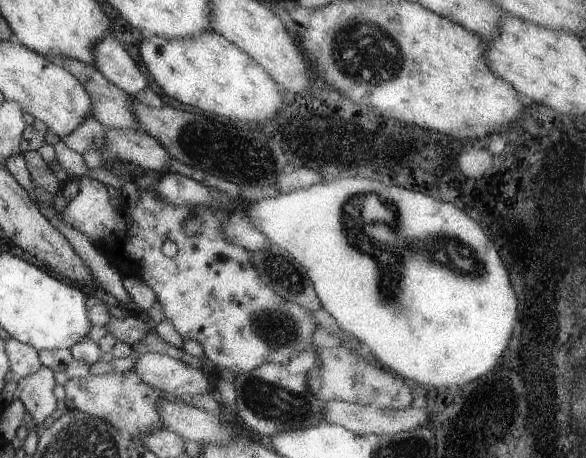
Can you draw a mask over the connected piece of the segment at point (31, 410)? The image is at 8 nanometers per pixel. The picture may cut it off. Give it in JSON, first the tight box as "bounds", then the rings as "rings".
{"bounds":[16,366,56,423],"rings":[[[46,366],[39,367],[33,374],[16,378],[19,390],[17,397],[22,402],[25,412],[32,422],[47,423],[54,412],[56,398],[53,395],[53,371]]]}

